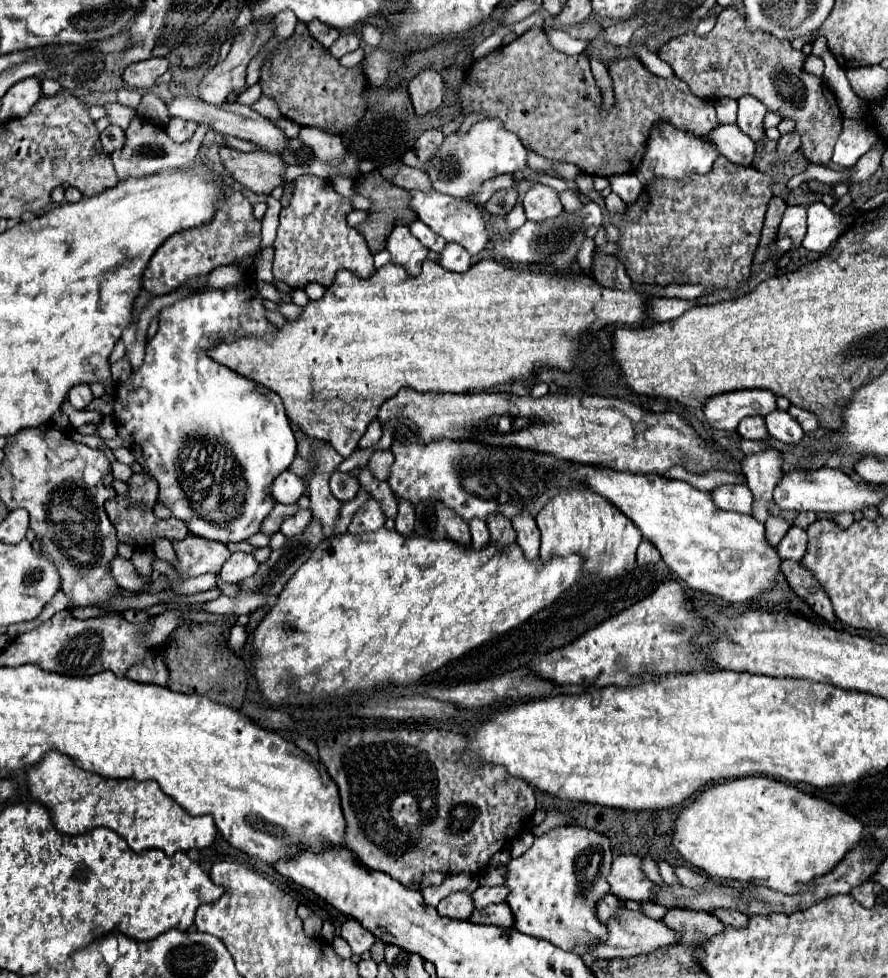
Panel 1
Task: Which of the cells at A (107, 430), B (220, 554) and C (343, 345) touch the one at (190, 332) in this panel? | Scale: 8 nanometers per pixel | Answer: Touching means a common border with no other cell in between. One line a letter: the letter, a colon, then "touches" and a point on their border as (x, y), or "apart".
A: touches (115, 424)
B: touches (206, 538)
C: touches (249, 377)

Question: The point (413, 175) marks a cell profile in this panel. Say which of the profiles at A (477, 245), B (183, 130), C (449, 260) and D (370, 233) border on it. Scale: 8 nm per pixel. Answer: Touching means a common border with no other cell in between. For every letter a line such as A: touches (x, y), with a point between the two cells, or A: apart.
A: touches (422, 191)
B: apart
C: apart
D: touches (400, 186)

